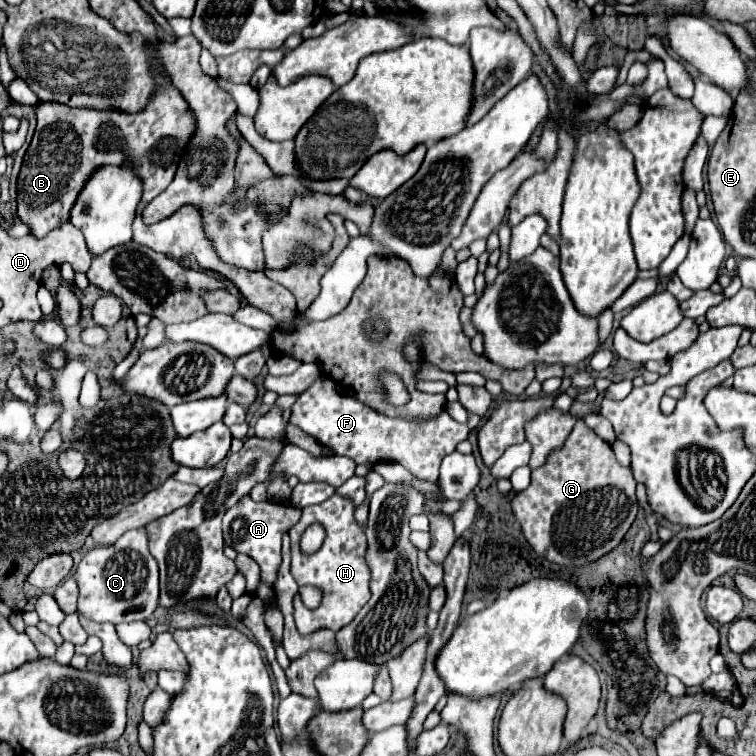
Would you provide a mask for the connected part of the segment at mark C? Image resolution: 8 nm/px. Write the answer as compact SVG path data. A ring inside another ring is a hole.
M142 528L126 532L112 546L96 546L78 564L74 574L80 598L78 612L92 622L136 622L146 620L158 606L158 564L148 552L148 538Z

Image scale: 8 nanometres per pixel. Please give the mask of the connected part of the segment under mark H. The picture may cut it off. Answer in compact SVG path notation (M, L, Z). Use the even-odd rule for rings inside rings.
M334 494L322 504L316 506L306 506L302 510L300 522L290 530L290 540L292 540L292 576L298 586L318 586L324 592L324 600L320 608L308 610L302 604L300 594L294 596L294 618L296 618L296 628L300 634L310 634L322 626L330 630L340 630L342 626L350 624L358 610L370 600L370 588L368 588L368 566L364 562L364 552L366 552L366 536L364 528L360 528L354 522L354 504L348 498L342 498ZM314 522L320 522L326 528L326 540L322 548L312 554L304 556L298 548L300 534Z

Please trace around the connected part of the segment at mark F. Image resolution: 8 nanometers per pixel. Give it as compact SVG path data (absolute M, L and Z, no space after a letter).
M320 376L314 384L310 384L304 392L296 394L296 402L292 406L290 424L298 426L306 434L314 436L322 446L330 448L336 456L346 456L356 464L382 464L382 462L398 462L408 468L414 476L426 478L430 482L438 480L438 468L446 454L452 454L456 446L468 438L470 428L466 424L458 424L446 410L438 416L430 418L390 418L380 414L360 402L354 396L342 394L338 384Z

